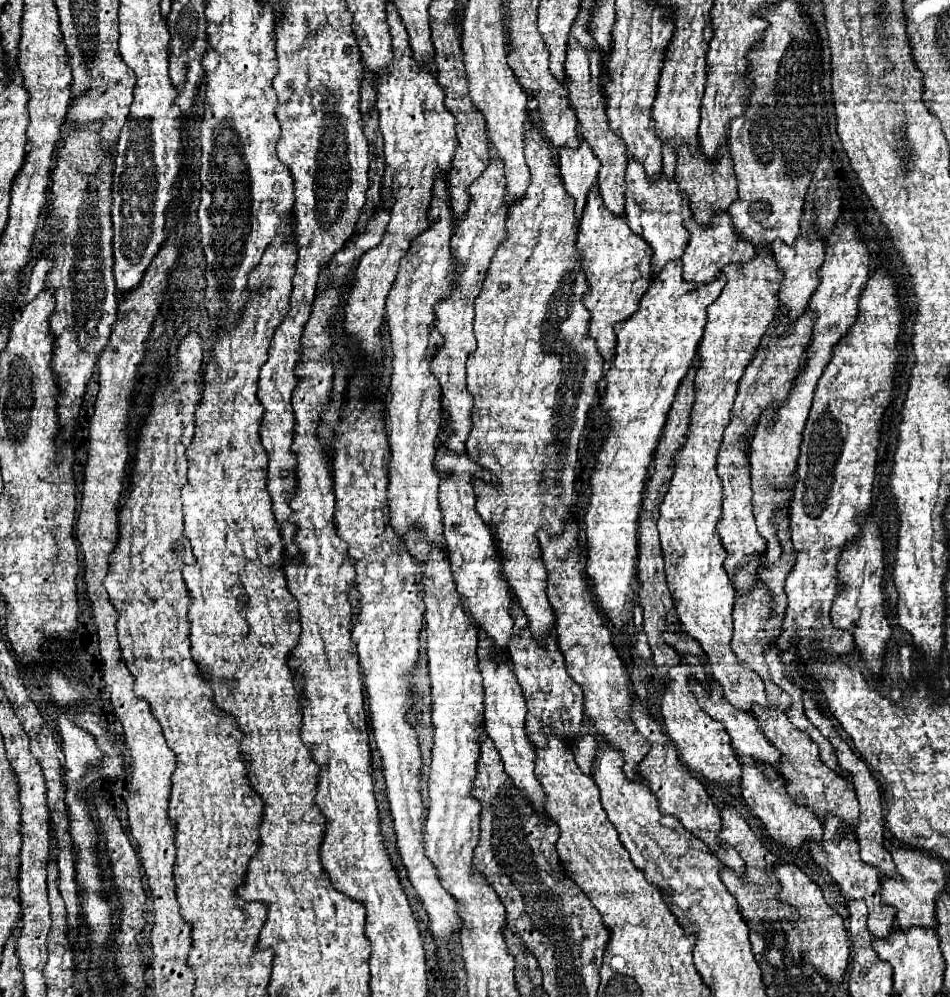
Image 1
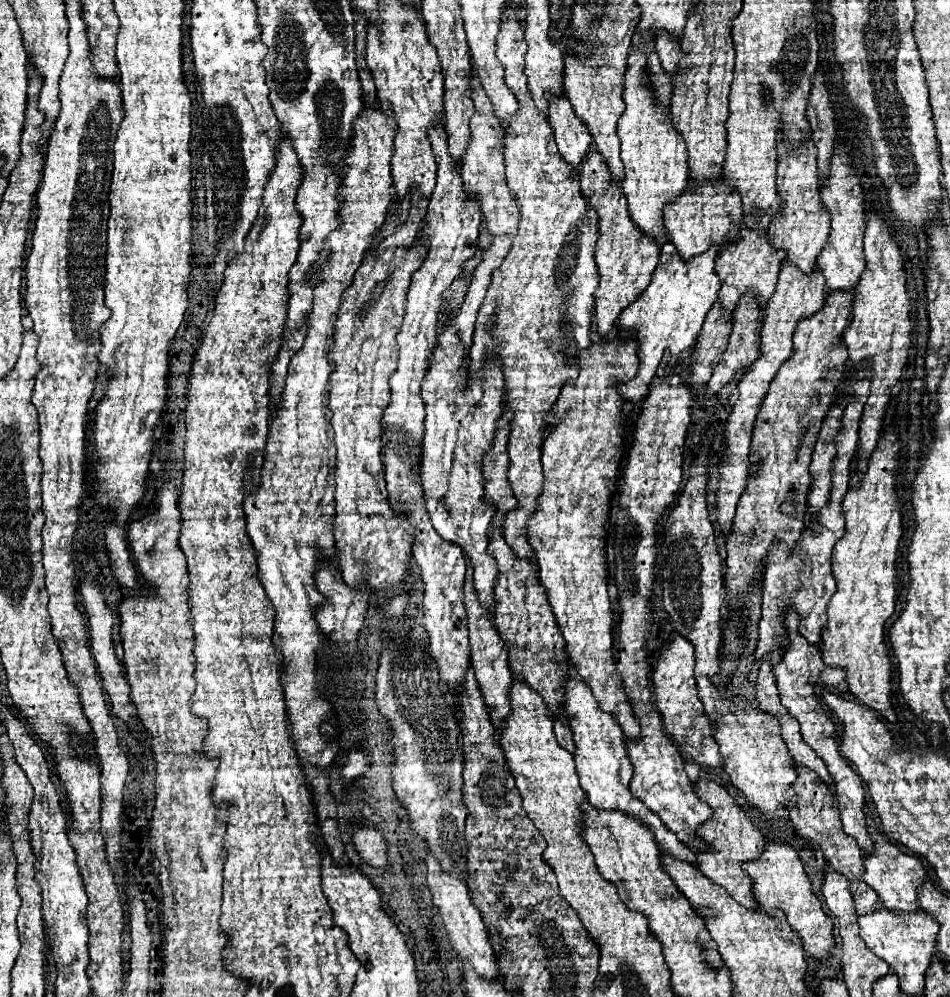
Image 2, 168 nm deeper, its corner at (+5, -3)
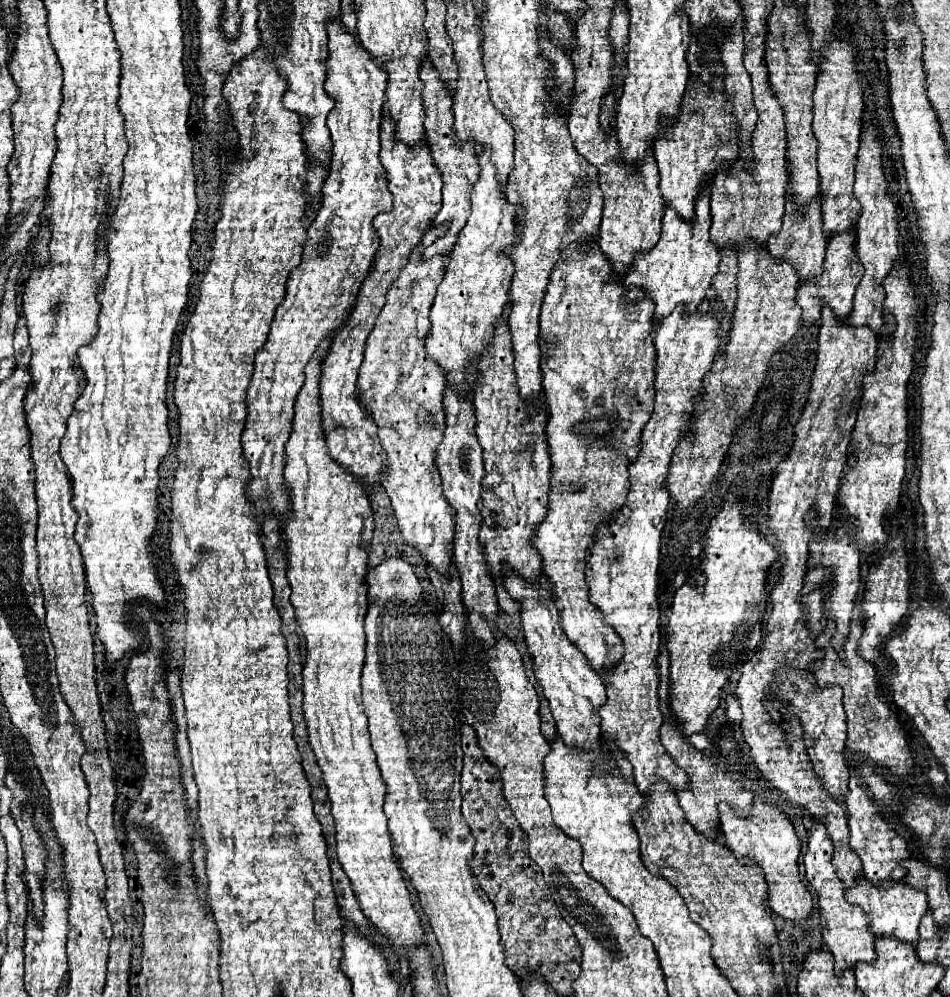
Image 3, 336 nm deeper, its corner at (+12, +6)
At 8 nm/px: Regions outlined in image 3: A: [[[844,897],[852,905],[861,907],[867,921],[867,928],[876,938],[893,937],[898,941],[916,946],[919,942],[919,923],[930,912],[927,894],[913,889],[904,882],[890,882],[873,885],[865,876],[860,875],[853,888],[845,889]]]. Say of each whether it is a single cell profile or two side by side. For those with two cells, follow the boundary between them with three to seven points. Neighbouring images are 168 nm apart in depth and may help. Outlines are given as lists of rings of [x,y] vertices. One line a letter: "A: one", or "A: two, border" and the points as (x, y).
A: one

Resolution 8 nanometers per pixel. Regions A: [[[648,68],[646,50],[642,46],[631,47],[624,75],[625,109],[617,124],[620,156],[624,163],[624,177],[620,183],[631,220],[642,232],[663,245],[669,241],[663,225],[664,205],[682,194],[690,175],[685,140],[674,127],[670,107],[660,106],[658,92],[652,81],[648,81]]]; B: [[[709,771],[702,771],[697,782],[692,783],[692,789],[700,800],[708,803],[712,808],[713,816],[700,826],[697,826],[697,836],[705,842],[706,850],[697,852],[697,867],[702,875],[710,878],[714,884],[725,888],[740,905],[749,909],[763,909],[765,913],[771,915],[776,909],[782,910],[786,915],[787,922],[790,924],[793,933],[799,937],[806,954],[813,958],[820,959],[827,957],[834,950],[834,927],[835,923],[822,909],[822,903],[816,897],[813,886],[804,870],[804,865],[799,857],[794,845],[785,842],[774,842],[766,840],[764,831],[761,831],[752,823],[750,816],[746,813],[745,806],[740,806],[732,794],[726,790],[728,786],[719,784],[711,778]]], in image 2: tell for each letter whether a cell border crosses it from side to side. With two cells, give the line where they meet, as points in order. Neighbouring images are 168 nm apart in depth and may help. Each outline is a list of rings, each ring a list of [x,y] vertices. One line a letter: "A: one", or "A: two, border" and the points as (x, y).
A: one
B: two, border (766, 840), (762, 851), (741, 867), (750, 880), (753, 897), (760, 907)

